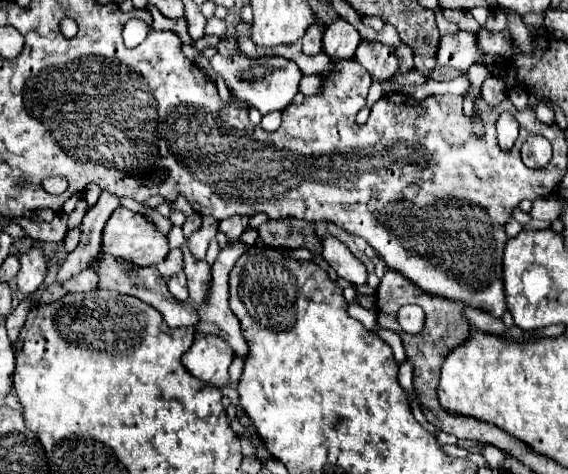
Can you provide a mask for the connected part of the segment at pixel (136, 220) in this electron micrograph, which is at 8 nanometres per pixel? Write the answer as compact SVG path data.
M118 208L112 212L110 220L104 226L102 232L102 246L100 246L100 254L112 254L114 258L120 258L124 262L130 262L134 266L156 266L158 262L162 262L168 254L168 240L166 236L162 236L152 222L148 222L142 214L136 214L128 208Z

